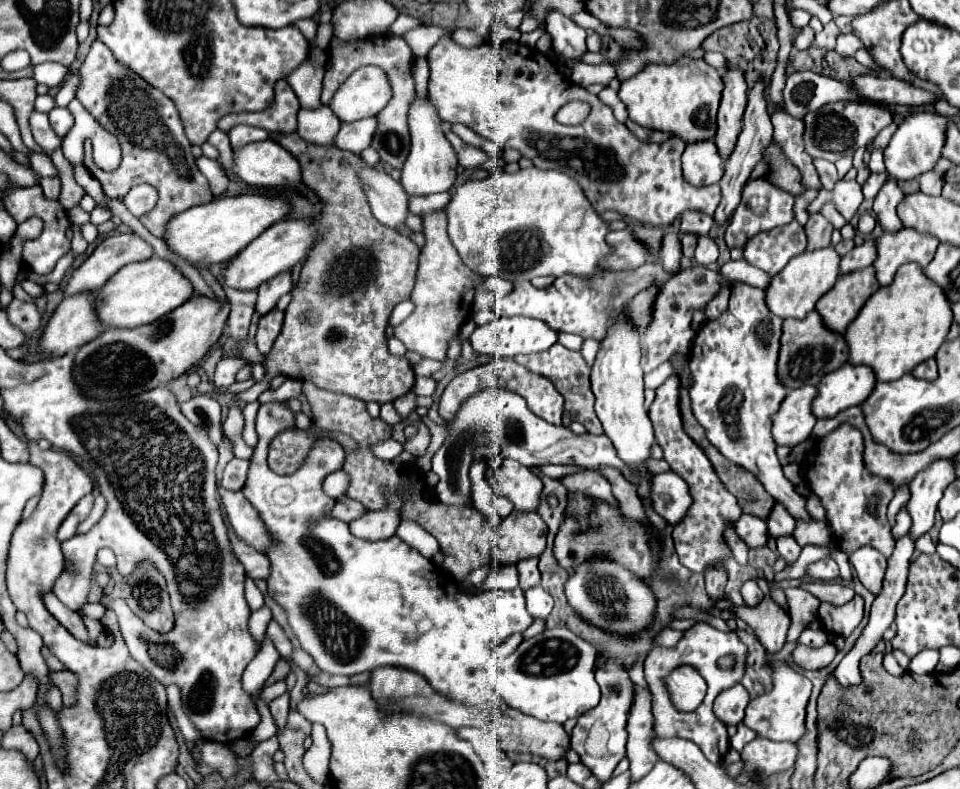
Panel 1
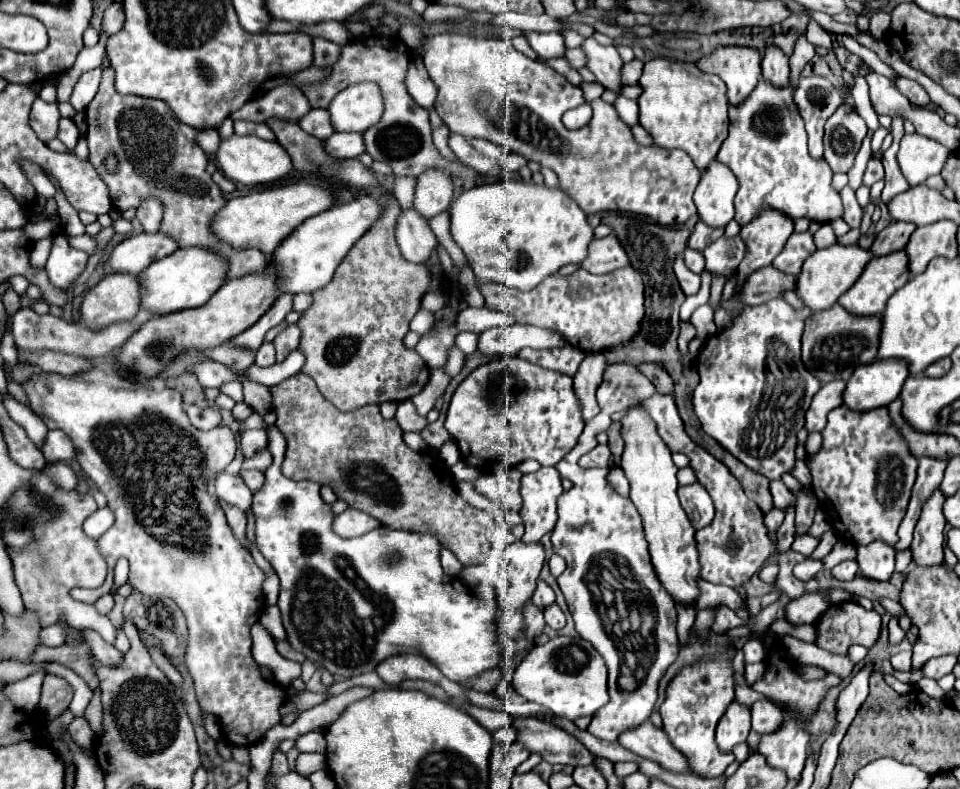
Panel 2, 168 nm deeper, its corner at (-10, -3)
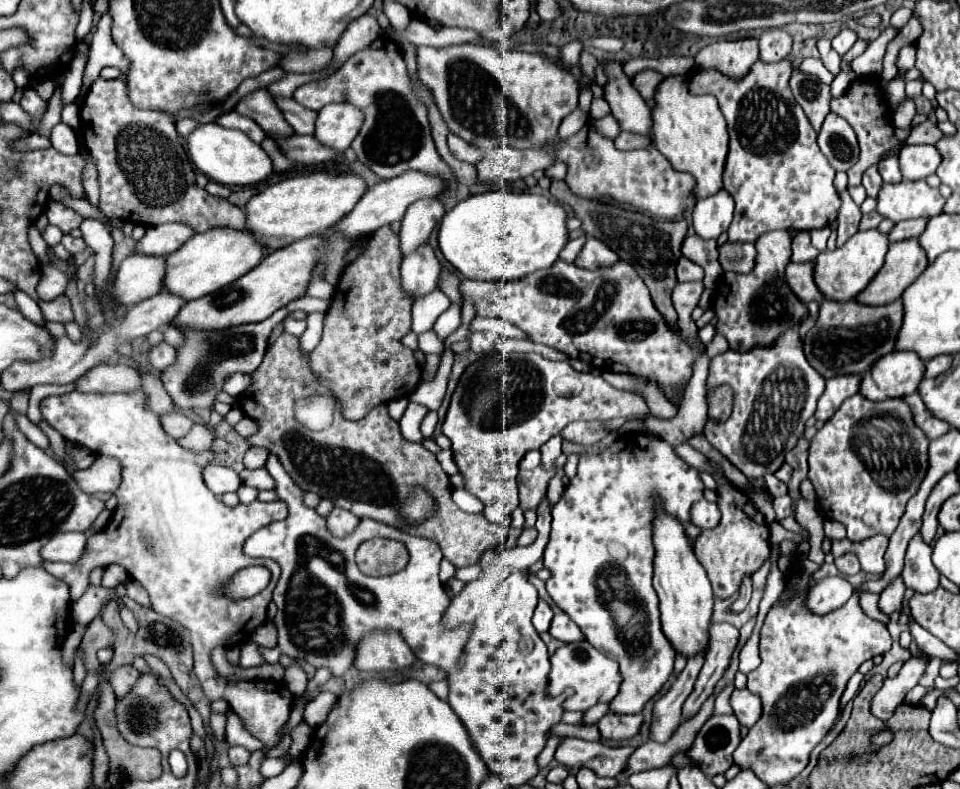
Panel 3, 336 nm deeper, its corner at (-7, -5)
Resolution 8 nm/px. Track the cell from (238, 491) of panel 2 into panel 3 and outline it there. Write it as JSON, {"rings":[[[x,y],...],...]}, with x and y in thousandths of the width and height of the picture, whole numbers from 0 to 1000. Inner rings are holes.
{"rings":[[[216,588],[209,601],[211,601],[216,619],[226,629],[236,626],[236,624],[245,624],[251,616],[251,606],[241,593],[234,593],[234,591]]]}

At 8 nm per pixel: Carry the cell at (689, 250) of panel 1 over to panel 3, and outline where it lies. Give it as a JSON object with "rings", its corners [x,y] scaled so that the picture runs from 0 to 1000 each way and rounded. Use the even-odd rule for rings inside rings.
{"rings":[[[709,324],[705,332],[705,357],[722,357],[722,355],[732,355],[732,342],[718,327]]]}

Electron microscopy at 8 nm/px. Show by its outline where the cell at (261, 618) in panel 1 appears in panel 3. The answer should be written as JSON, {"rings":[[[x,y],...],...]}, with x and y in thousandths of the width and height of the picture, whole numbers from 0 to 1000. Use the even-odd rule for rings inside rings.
{"rings":[[[266,814],[253,816],[251,819],[251,839],[249,839],[249,844],[251,847],[261,847],[261,844],[272,844],[272,842],[274,842],[274,834],[268,826],[268,816]]]}

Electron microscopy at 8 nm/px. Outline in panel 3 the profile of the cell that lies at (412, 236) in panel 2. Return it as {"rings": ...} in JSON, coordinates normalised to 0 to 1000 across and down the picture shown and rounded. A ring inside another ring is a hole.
{"rings":[[[443,309],[439,312],[439,317],[430,319],[426,327],[420,327],[418,365],[430,380],[434,380],[457,365],[457,347],[459,347],[459,335],[453,327],[451,314]]]}

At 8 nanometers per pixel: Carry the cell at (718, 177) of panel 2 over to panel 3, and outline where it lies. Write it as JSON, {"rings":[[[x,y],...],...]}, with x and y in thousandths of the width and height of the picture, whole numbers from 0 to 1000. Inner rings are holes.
{"rings":[[[757,241],[728,253],[722,264],[724,297],[734,304],[747,304],[753,294],[757,294],[764,279],[764,264],[766,256]]]}

